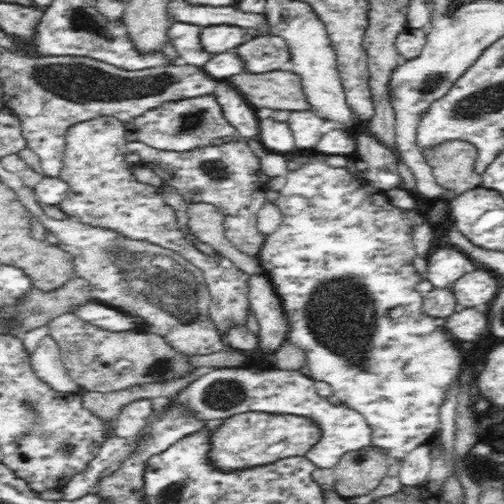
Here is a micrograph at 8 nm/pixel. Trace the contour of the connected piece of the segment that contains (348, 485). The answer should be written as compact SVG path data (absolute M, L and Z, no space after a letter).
M370 446L362 451L351 452L343 457L332 470L335 476L334 488L343 499L370 493L389 470L388 457Z

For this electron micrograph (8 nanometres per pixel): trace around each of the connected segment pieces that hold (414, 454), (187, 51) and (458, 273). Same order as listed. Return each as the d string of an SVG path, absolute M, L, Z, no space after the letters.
M424 444L406 455L399 473L401 488L413 489L425 486L426 478L431 470L430 450L428 444Z
M174 22L166 28L166 38L178 53L179 62L202 67L211 58L200 47L200 30L201 27L183 22Z
M431 250L427 256L426 276L433 286L433 290L451 289L452 285L461 277L477 268L474 263L456 250Z

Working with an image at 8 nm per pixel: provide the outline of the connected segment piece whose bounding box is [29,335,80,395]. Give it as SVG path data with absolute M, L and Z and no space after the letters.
M46 335L37 344L36 349L29 355L29 363L36 377L46 383L56 394L67 395L80 389L67 373L60 349L50 336Z

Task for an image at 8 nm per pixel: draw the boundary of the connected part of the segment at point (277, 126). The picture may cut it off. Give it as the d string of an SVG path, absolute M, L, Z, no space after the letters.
M260 119L257 140L266 152L270 151L270 153L288 158L295 154L294 137L286 123Z

